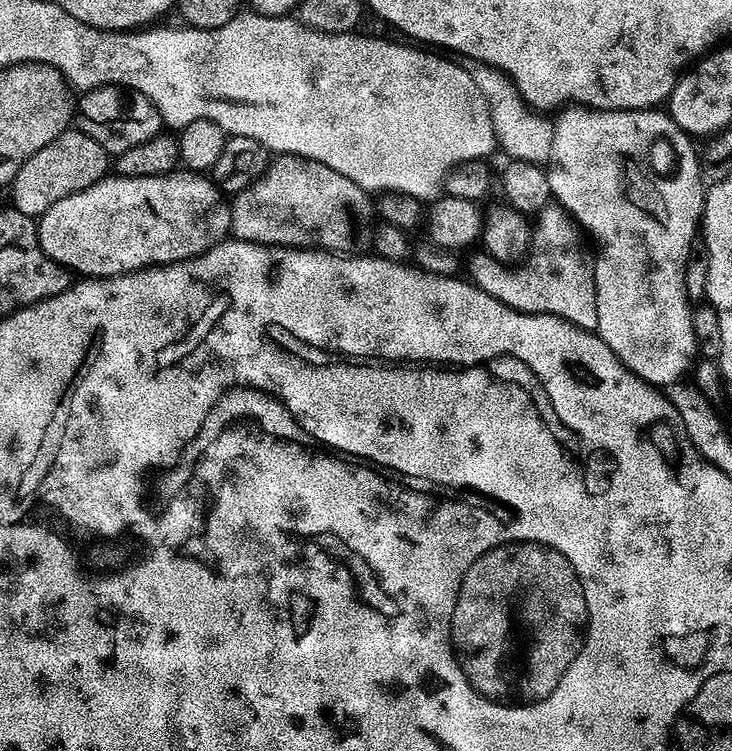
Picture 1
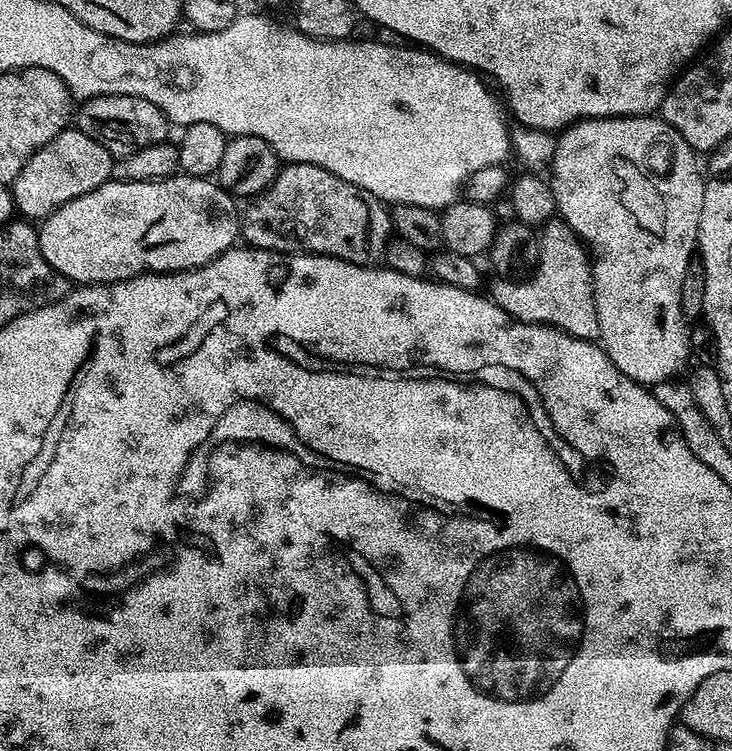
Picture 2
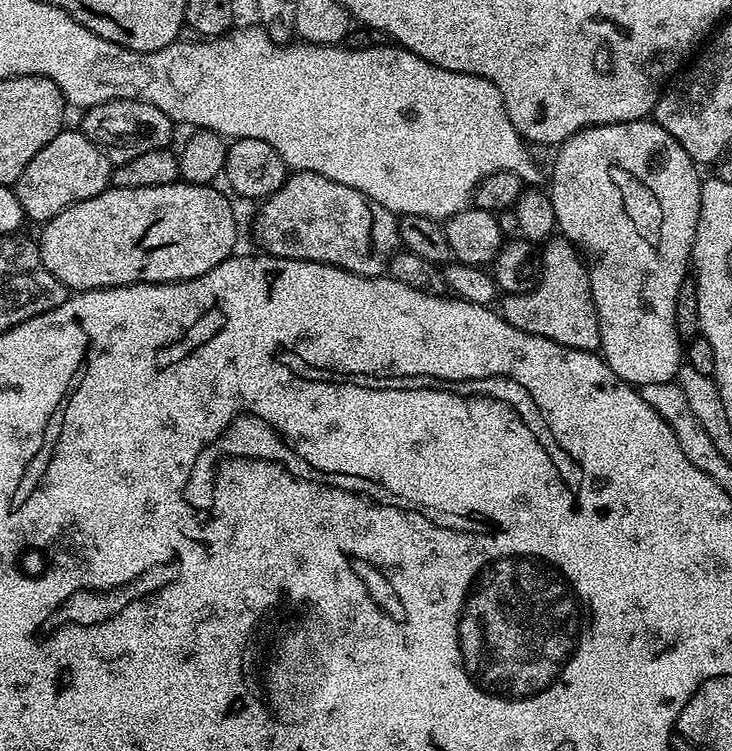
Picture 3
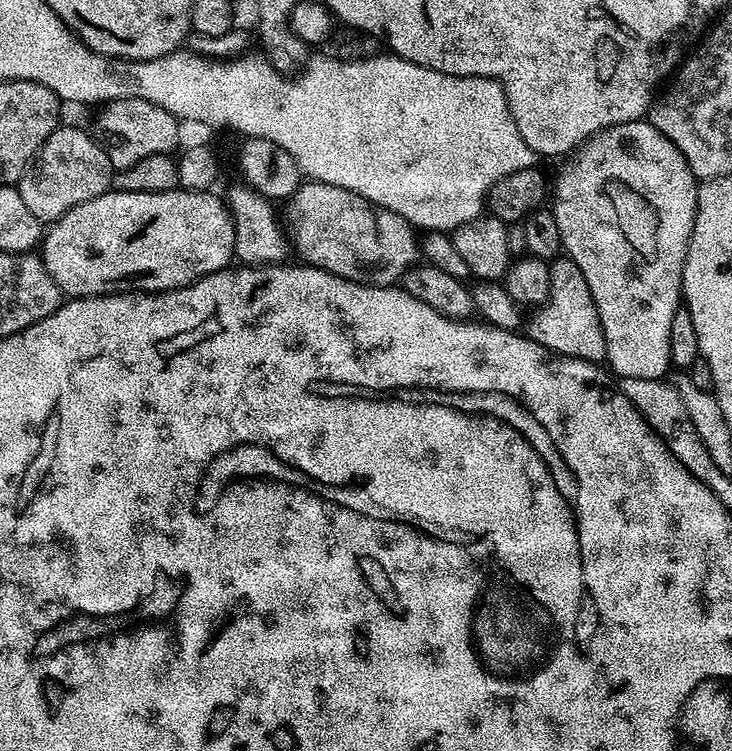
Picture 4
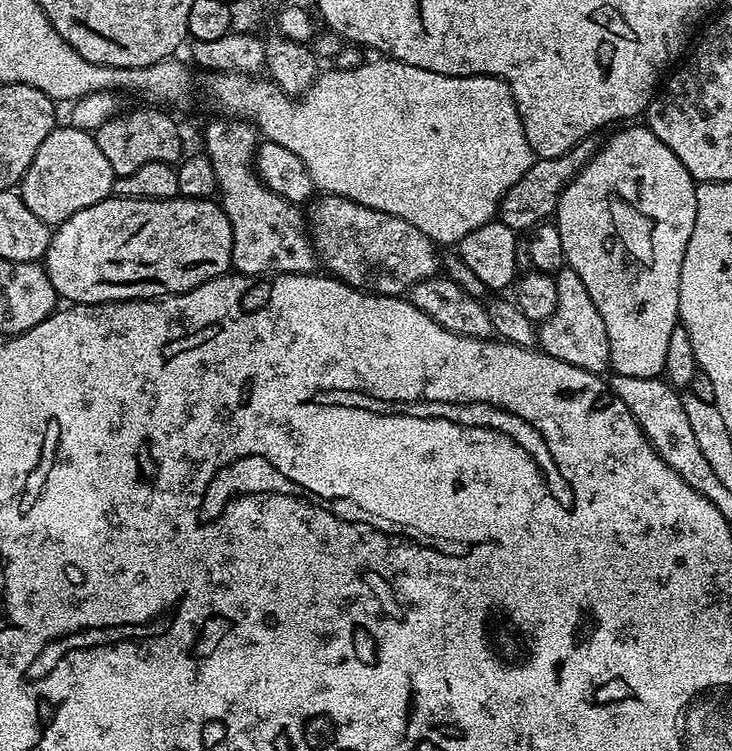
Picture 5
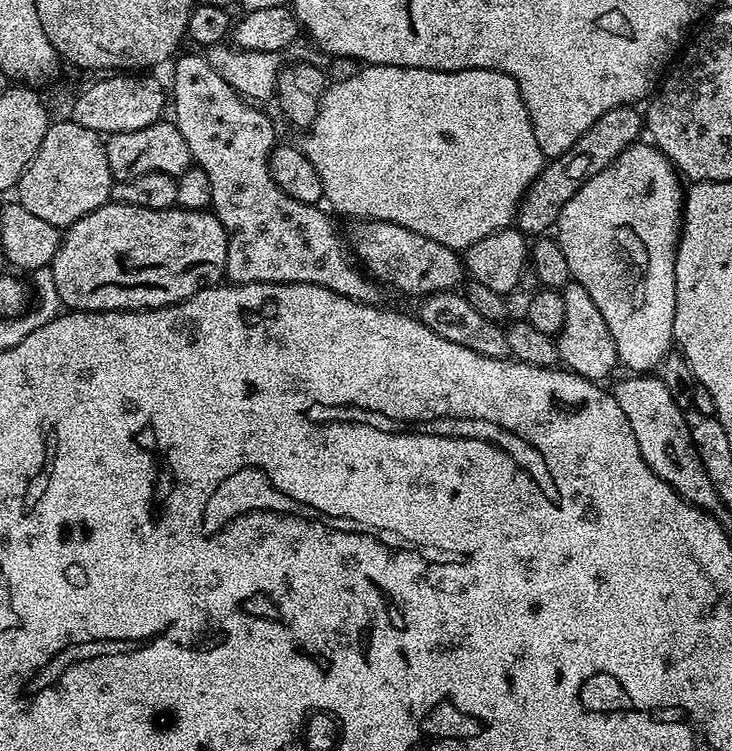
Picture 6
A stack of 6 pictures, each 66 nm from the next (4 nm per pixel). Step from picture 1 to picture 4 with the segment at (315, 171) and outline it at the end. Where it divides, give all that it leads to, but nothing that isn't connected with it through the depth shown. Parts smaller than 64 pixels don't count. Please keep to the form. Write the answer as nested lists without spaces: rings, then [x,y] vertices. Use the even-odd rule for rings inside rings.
[[[308,180],[301,183],[298,191],[294,195],[288,197],[282,208],[282,228],[286,233],[286,239],[293,253],[297,252],[299,259],[305,264],[311,264],[314,268],[325,268],[330,274],[338,274],[342,278],[346,278],[350,282],[358,282],[359,284],[369,284],[370,286],[378,286],[379,288],[393,287],[401,279],[401,276],[410,267],[409,261],[404,260],[380,260],[380,220],[377,209],[366,198],[362,198],[362,194],[354,194],[354,190],[346,190],[342,186],[330,186],[321,180]]]

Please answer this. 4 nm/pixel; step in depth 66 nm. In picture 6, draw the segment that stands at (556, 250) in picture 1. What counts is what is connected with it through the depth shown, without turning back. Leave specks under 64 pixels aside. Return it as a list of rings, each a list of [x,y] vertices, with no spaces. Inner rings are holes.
[[[569,282],[562,289],[562,295],[566,306],[566,320],[562,322],[559,336],[555,337],[560,364],[582,378],[604,382],[604,379],[618,368],[616,347],[614,338],[610,334],[610,326],[606,326],[606,318],[602,318],[598,306],[594,306],[590,294],[586,294],[586,290],[582,290],[580,284]]]

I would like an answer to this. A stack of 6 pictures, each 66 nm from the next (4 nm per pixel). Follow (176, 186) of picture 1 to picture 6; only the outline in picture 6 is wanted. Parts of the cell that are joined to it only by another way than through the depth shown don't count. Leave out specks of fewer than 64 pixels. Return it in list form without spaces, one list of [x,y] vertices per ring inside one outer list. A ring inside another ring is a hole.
[[[106,203],[98,210],[86,214],[86,218],[78,218],[63,233],[60,249],[54,254],[50,265],[54,274],[54,286],[58,290],[58,298],[65,309],[78,312],[134,312],[137,308],[161,308],[189,300],[204,288],[213,287],[225,279],[226,254],[228,253],[228,235],[222,222],[216,217],[215,212],[205,210],[195,212],[185,210],[179,206],[166,210],[146,210],[142,206],[126,206],[125,204]]]

